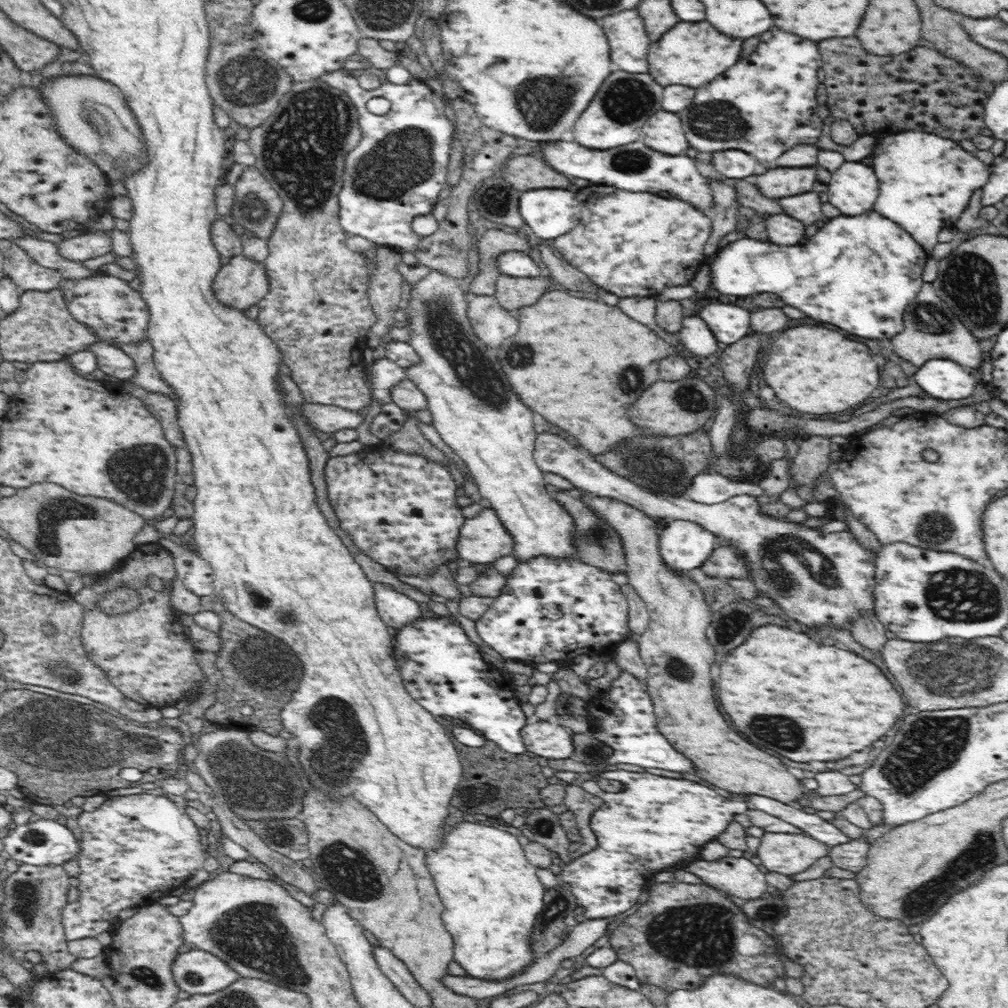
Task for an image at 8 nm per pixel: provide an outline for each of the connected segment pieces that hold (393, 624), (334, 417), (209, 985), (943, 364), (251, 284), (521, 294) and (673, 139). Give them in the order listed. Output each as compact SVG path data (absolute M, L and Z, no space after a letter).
M372 582L372 586L374 586L376 608L381 619L390 628L400 630L424 616L422 614L423 605L409 596L398 593L396 589L381 582Z
M308 401L301 407L301 414L314 429L328 434L348 429L356 430L365 422L365 417L360 416L357 411L352 412L344 408Z
M202 950L180 953L171 971L179 990L190 995L218 992L240 977L220 958Z
M932 359L918 367L910 380L925 394L939 400L962 400L972 396L977 385L968 368L948 359Z
M240 254L218 270L212 287L220 304L244 311L268 294L268 275L264 263Z
M499 274L495 282L495 299L506 309L518 310L522 306L530 306L536 302L544 292L548 291L550 278L509 277Z
M660 110L648 118L642 142L662 154L680 154L682 150L688 148L680 118L666 110Z

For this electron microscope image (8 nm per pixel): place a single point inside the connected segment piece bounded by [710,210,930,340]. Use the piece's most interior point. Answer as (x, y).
(860, 275)

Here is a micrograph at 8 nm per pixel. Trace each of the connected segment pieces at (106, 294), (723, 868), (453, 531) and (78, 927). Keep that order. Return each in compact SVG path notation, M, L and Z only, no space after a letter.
M94 275L82 280L63 280L59 285L64 301L74 319L98 333L101 342L139 343L147 339L149 312L141 294L126 282L110 275Z
M747 855L740 858L726 856L715 861L702 859L688 864L686 872L696 875L712 889L746 901L762 897L769 886L767 872L754 865Z
M389 449L376 454L374 460L362 460L356 453L329 458L325 467L327 493L347 541L392 574L428 578L438 566L458 560L457 543L461 525L466 518L456 503L458 486L450 472L441 464L430 462L424 455Z
M158 791L107 797L94 811L81 812L77 823L82 830L81 851L77 857L81 870L77 887L80 899L68 904L61 915L67 943L108 931L109 921L119 918L120 911L124 909L148 907L168 900L172 890L181 888L186 880L201 871L207 858L200 842L200 827L186 814L184 804Z

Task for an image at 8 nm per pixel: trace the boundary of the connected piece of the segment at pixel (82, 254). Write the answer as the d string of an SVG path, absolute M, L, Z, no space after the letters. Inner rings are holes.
M100 230L64 239L56 245L60 257L79 263L113 252L112 237L108 231Z

